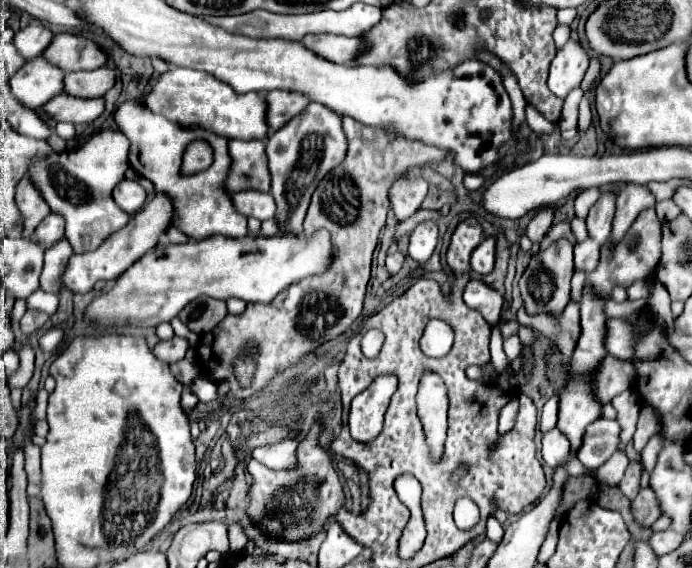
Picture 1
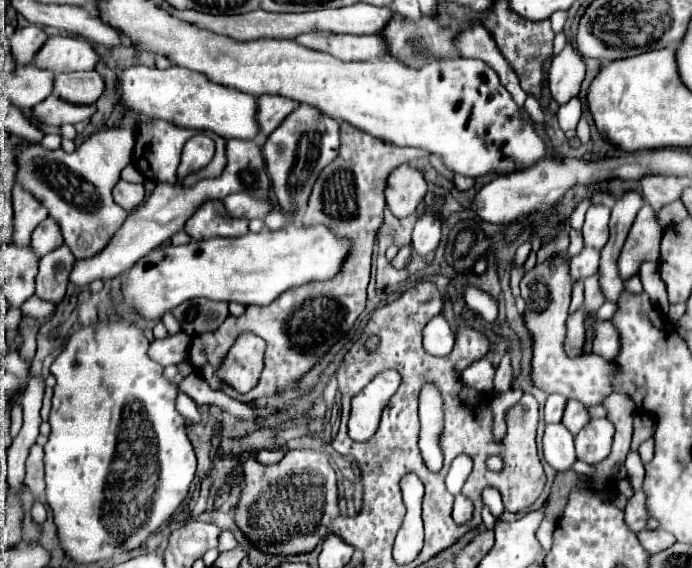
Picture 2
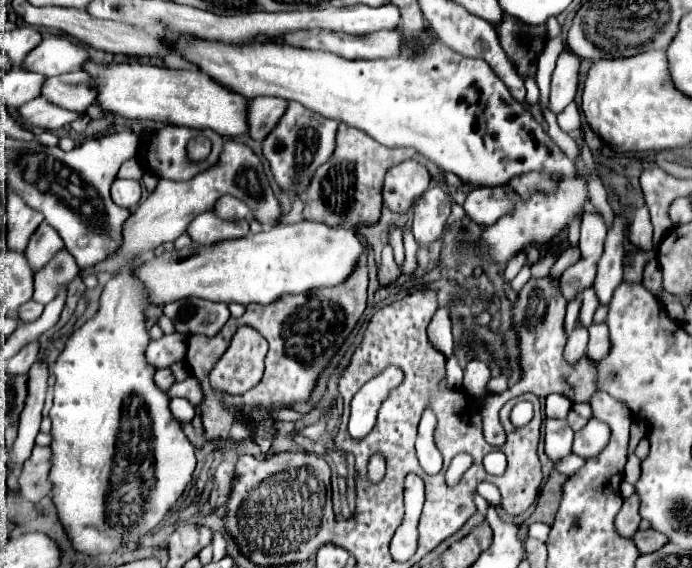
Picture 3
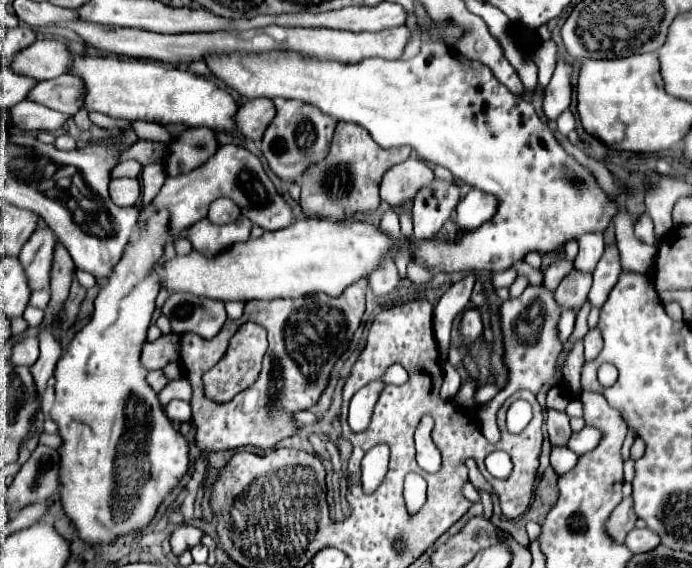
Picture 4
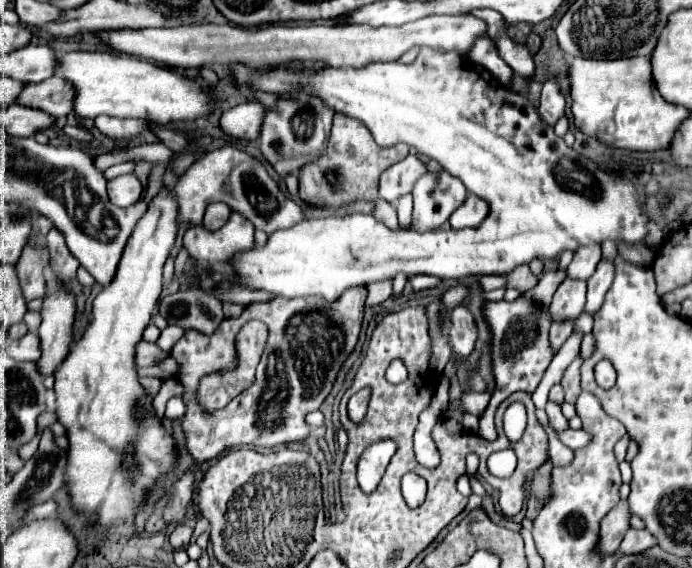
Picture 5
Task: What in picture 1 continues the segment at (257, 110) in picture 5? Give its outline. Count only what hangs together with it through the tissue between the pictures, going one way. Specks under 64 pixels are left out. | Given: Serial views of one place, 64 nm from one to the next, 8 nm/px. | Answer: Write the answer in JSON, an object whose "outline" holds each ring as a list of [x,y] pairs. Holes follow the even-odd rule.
{"outline":[[[272,90],[268,92],[268,124],[272,126],[274,132],[280,130],[294,116],[298,116],[308,104],[310,104],[310,98],[306,94]]]}

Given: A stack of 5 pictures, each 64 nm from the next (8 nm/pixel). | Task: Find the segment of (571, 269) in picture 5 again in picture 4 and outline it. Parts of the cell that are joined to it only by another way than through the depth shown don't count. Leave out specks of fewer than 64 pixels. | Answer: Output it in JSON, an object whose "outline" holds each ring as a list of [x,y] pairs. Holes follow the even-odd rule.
{"outline":[[[588,232],[578,242],[580,242],[580,252],[574,260],[574,268],[594,272],[596,262],[602,258],[602,252],[606,248],[602,234],[600,232]]]}

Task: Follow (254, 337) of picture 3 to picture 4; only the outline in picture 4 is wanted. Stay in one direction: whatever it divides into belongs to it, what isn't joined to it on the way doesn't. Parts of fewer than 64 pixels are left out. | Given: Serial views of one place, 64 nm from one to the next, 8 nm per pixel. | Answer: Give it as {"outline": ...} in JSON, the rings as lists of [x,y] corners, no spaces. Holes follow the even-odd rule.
{"outline":[[[246,322],[238,328],[238,332],[232,336],[230,340],[230,346],[224,354],[224,358],[204,374],[204,388],[206,388],[206,394],[216,400],[216,402],[228,402],[232,400],[236,394],[240,394],[242,390],[250,388],[260,370],[262,370],[262,358],[266,354],[266,348],[268,348],[268,340],[266,340],[266,334],[264,334],[264,328],[262,326],[256,326],[254,322]]]}

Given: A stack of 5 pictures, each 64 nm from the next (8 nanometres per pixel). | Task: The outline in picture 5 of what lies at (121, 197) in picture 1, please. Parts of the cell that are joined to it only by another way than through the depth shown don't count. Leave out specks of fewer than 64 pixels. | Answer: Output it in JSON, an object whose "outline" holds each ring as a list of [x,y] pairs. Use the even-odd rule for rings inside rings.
{"outline":[[[134,174],[118,176],[108,182],[108,196],[110,196],[110,202],[116,206],[122,206],[122,208],[132,206],[142,196],[142,184]]]}

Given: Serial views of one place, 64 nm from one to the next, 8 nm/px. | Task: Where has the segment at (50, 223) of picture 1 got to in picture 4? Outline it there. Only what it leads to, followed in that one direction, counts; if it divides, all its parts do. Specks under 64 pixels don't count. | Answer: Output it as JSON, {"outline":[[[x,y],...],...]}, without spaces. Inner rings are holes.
{"outline":[[[36,228],[20,252],[20,262],[28,274],[30,288],[46,288],[50,284],[50,268],[56,248],[56,236],[48,228]]]}

